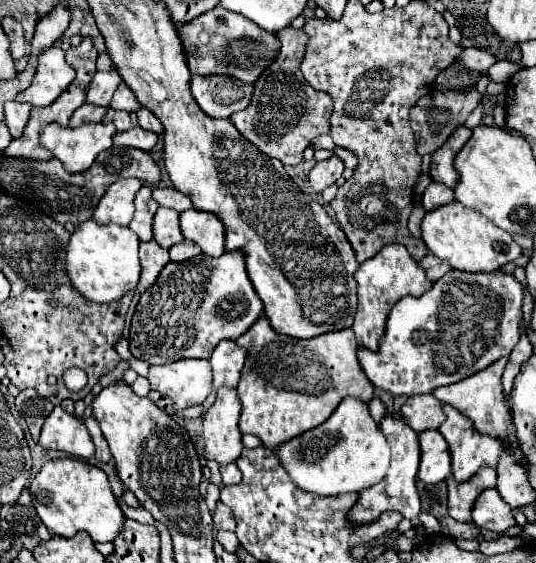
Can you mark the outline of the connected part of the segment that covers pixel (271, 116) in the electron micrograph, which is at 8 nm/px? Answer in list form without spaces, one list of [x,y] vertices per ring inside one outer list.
[[[288,26],[276,36],[282,42],[278,58],[256,80],[248,108],[232,114],[230,120],[236,130],[266,156],[278,158],[284,166],[296,166],[302,162],[302,154],[312,140],[318,134],[330,132],[328,118],[332,114],[332,98],[326,92],[310,88],[300,74],[300,62],[304,58],[308,34]]]

